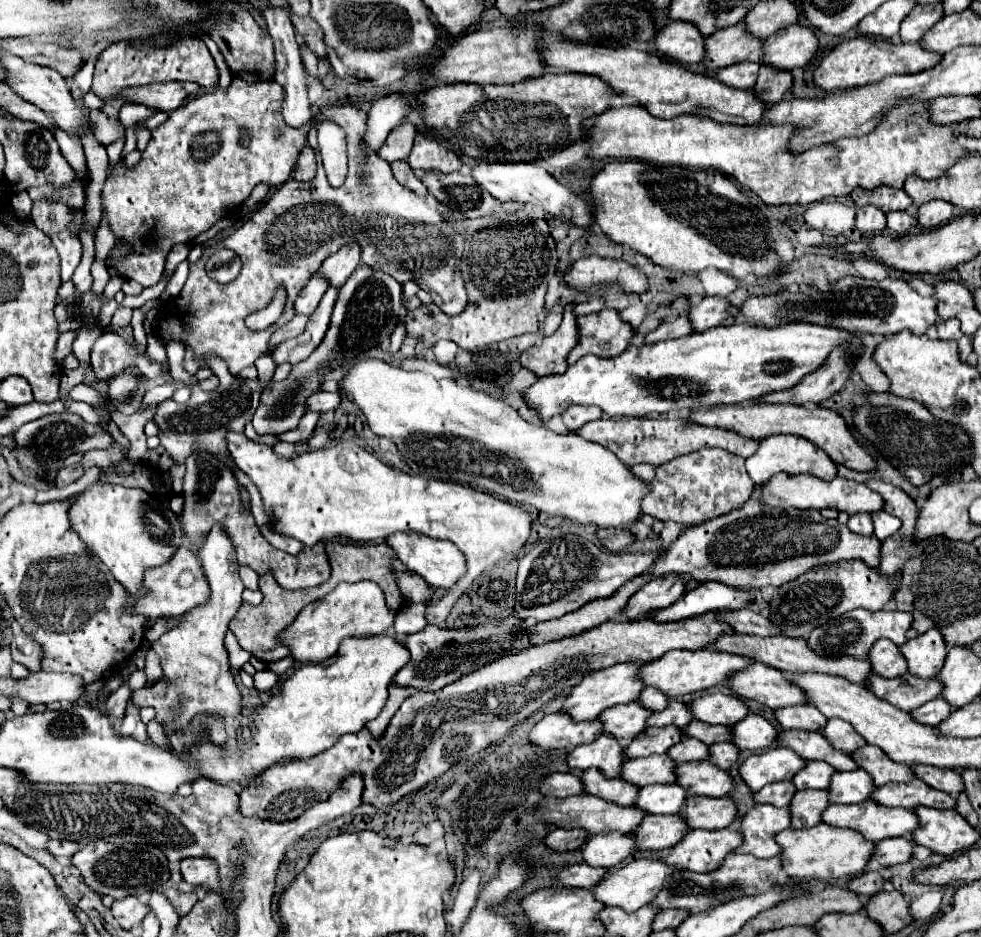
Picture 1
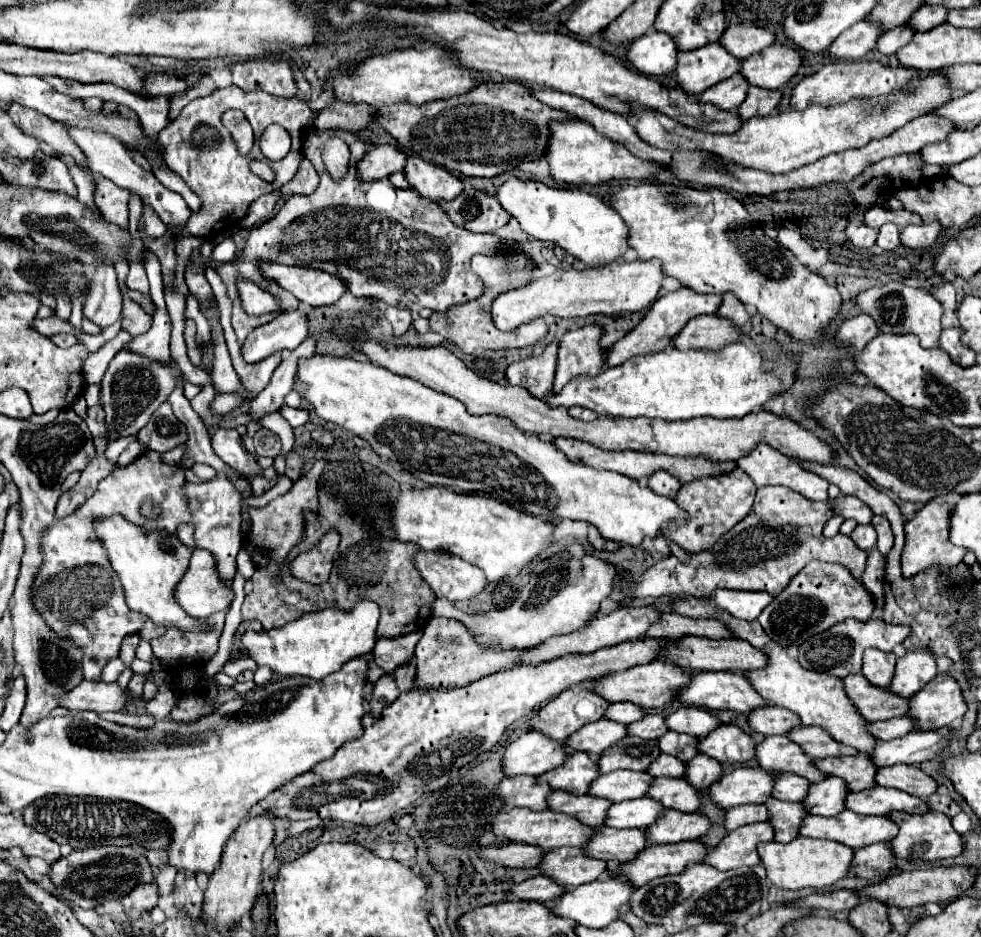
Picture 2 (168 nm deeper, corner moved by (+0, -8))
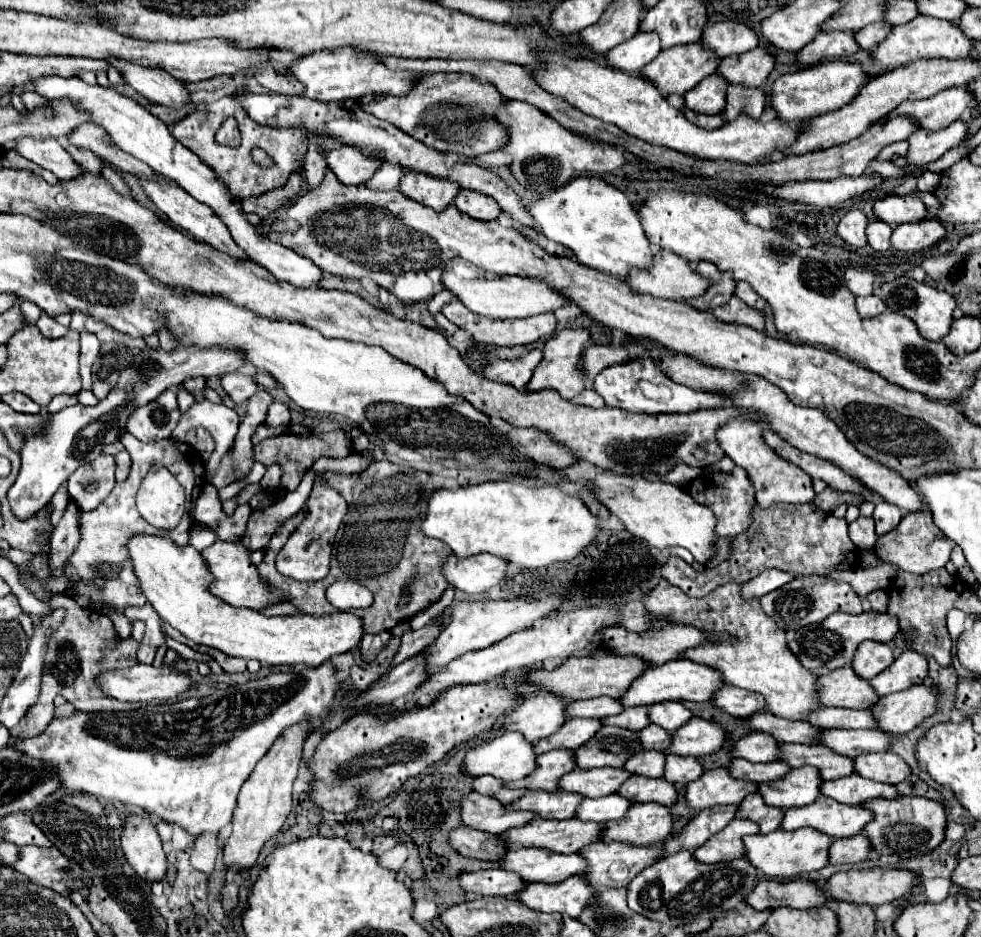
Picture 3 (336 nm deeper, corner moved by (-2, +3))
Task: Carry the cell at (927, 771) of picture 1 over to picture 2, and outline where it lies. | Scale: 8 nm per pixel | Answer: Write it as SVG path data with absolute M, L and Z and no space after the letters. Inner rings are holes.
M907 764L879 768L875 774L875 784L887 788L899 788L917 798L927 798L937 790L937 782L931 776L921 772L917 766Z

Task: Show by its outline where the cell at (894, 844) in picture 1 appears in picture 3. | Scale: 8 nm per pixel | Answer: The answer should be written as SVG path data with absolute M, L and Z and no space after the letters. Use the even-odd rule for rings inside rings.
M859 833L847 839L833 839L829 849L829 857L831 857L829 861L831 865L843 865L843 863L853 865L869 859L869 853L871 853L869 839L863 833Z

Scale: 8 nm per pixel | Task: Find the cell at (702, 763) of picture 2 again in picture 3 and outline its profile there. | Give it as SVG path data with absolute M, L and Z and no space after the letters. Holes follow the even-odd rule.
M667 755L665 775L663 775L667 781L671 781L679 787L685 787L691 781L697 781L701 775L703 775L703 765L695 757Z

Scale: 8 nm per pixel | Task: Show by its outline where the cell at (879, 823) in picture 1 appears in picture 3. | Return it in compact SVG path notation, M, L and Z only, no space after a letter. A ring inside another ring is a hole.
M819 797L813 805L785 809L781 829L795 831L801 827L813 827L833 837L853 837L873 821L873 811L865 807L853 807L833 801L831 797Z

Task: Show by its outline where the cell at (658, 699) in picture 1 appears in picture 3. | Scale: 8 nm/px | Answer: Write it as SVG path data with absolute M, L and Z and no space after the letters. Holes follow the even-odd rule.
M595 697L595 699L585 699L585 701L571 701L567 705L567 715L569 717L607 717L607 715L619 715L625 707L621 701L613 697Z

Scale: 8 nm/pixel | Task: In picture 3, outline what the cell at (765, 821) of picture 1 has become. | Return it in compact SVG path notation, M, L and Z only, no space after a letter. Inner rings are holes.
M733 819L723 831L709 837L699 849L695 849L693 857L697 857L697 861L701 863L721 863L743 857L745 855L743 835L751 833L759 833L757 823L745 819Z

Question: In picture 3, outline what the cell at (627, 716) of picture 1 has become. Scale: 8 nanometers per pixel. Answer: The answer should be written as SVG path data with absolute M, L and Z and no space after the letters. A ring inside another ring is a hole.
M573 717L557 733L537 741L535 743L535 753L541 755L541 753L553 751L553 749L579 749L601 727L603 727L601 719L587 719L587 717L579 719L579 717Z

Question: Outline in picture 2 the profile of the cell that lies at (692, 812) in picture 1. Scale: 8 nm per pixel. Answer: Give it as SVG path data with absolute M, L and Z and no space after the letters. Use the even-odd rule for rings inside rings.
M661 810L657 820L645 828L651 844L667 844L681 840L697 840L709 830L709 820L701 814L685 814L677 810Z

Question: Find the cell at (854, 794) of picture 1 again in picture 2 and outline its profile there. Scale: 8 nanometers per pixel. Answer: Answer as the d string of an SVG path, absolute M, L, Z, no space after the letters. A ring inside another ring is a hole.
M831 776L809 786L807 796L803 798L803 808L807 814L835 816L843 812L845 796L847 796L847 790L843 788L843 782Z

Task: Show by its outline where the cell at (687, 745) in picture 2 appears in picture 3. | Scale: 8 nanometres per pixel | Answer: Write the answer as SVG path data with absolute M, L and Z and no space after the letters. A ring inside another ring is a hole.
M649 725L639 733L639 739L643 743L643 749L657 749L657 751L665 751L669 749L669 741L671 741L671 733L661 729L659 725Z

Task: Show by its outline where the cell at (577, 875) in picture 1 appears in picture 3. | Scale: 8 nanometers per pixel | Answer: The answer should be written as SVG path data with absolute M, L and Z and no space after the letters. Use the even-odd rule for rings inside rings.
M485 869L485 871L461 875L461 887L469 893L479 893L479 895L513 897L525 885L527 883L521 881L521 877L517 877L515 873L509 873L505 869Z

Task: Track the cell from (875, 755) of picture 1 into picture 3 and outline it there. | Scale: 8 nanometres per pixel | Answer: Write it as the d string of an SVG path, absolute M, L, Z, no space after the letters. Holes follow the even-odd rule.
M781 745L781 761L791 767L813 765L821 771L823 779L841 779L853 773L853 759L841 753L833 753L823 745Z

